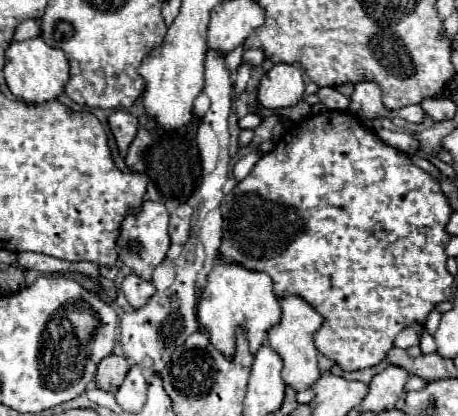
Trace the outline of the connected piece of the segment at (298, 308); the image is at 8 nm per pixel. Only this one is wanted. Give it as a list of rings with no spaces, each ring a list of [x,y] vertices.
[[[287,296],[281,300],[281,322],[269,330],[267,344],[273,348],[273,352],[277,352],[281,356],[281,360],[283,360],[281,376],[283,376],[285,384],[289,384],[295,390],[311,388],[321,376],[321,370],[317,366],[319,352],[313,342],[313,336],[321,328],[321,324],[323,324],[323,318],[303,298]]]

